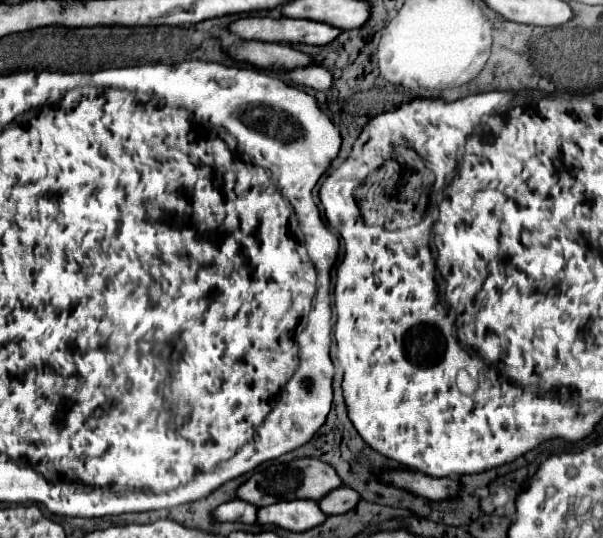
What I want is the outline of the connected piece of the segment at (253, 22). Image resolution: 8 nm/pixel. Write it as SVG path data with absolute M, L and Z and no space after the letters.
M239 19L231 23L231 31L241 39L259 39L269 43L307 43L307 45L327 45L339 33L339 27L309 21L309 19Z

